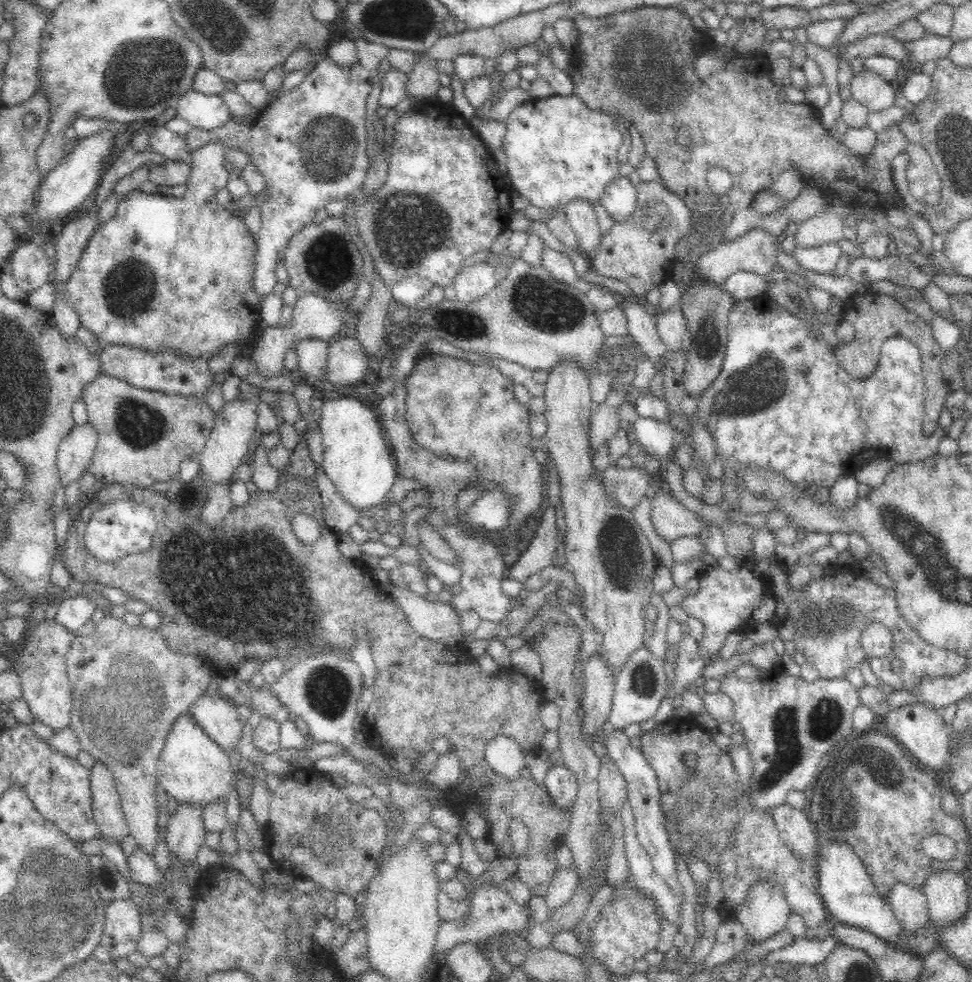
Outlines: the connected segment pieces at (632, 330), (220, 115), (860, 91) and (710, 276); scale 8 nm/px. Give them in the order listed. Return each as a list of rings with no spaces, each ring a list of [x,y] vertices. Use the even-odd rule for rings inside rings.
[[[619,298],[619,305],[624,309],[629,334],[637,343],[639,351],[648,356],[656,366],[661,357],[668,357],[669,351],[665,349],[654,329],[654,319],[648,317],[648,312],[640,302],[634,300]]]
[[[190,90],[174,106],[175,116],[183,118],[192,129],[212,130],[228,122],[231,114],[222,95],[206,94]]]
[[[867,68],[852,74],[849,89],[851,98],[864,105],[869,112],[878,112],[895,104],[892,85]]]
[[[750,228],[743,236],[722,243],[704,255],[701,254],[696,273],[698,273],[700,281],[704,279],[704,281],[723,286],[726,284],[726,280],[736,272],[754,272],[754,274],[758,274],[764,279],[776,268],[780,268],[777,239],[772,237],[772,234],[766,232],[766,230]]]

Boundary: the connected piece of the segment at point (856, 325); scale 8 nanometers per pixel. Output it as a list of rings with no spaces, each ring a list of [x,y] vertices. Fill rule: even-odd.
[[[874,292],[868,293],[863,297],[852,296],[845,302],[845,321],[852,324],[855,335],[854,342],[850,342],[848,346],[833,349],[837,362],[854,379],[858,381],[866,380],[877,369],[882,346],[888,340],[897,336],[903,336],[903,338],[914,344],[922,358],[921,367],[923,368],[925,380],[923,433],[924,436],[929,437],[939,427],[939,416],[944,409],[943,406],[948,396],[946,380],[944,380],[942,371],[940,371],[945,354],[942,353],[938,342],[934,339],[933,328],[920,319],[918,315],[912,313],[912,311],[906,311],[894,299],[875,295]]]

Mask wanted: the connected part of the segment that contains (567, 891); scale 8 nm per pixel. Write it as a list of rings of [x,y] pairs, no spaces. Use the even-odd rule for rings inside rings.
[[[557,867],[557,871],[550,883],[545,902],[547,903],[549,914],[555,913],[559,908],[565,907],[575,895],[578,886],[576,877],[576,867],[562,869]]]

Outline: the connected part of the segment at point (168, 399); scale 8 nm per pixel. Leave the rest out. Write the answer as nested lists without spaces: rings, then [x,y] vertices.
[[[103,371],[85,386],[84,392],[81,398],[85,400],[86,410],[87,410],[87,421],[95,426],[97,430],[97,444],[94,448],[92,458],[88,464],[88,470],[95,476],[96,481],[99,484],[128,484],[134,487],[147,488],[154,485],[156,482],[168,482],[172,479],[178,479],[178,474],[180,470],[180,464],[188,458],[196,458],[198,456],[207,441],[207,438],[212,432],[215,424],[215,412],[210,408],[210,405],[206,401],[196,397],[196,396],[184,396],[180,394],[170,394],[166,392],[149,391],[144,389],[139,389],[128,385],[126,381],[120,380],[116,377],[110,376]]]

